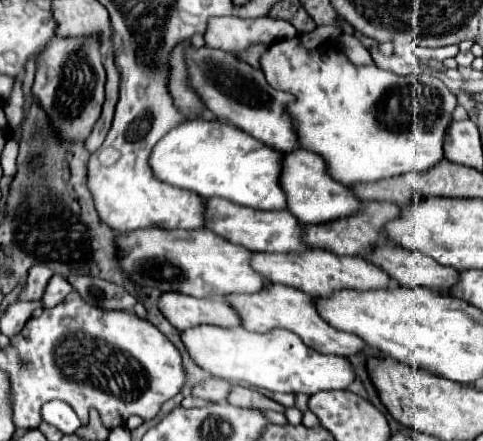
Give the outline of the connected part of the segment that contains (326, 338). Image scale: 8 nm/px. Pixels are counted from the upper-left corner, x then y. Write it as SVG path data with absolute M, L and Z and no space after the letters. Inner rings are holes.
M267 283L265 289L261 293L253 293L253 295L229 295L225 297L231 307L241 315L243 327L249 331L257 331L257 333L267 333L269 329L287 329L295 335L301 337L301 341L319 351L319 353L327 353L327 355L359 355L365 353L365 349L369 347L361 337L353 335L353 333L343 333L341 329L335 329L333 325L329 325L317 311L315 299L295 287L287 287L287 285L275 285L275 283Z

